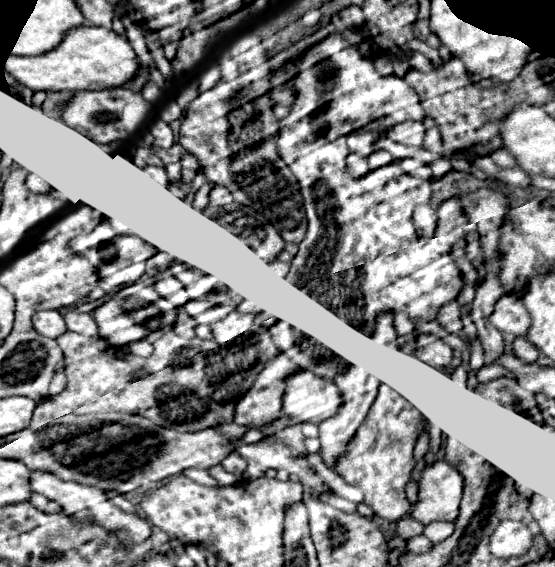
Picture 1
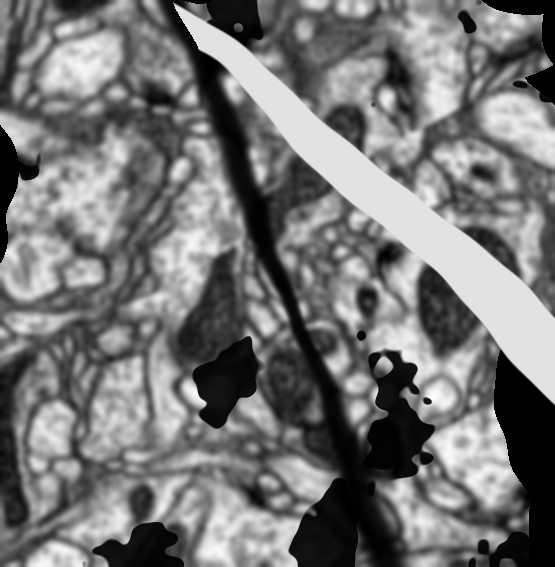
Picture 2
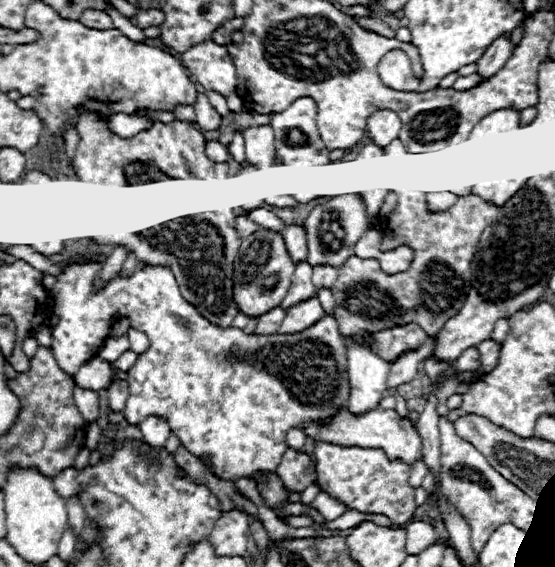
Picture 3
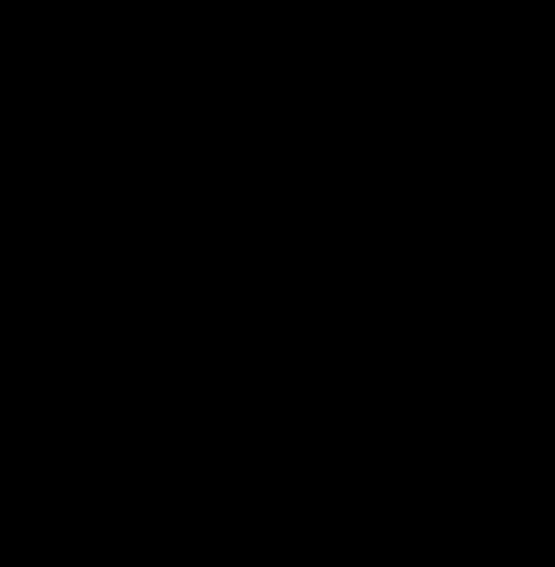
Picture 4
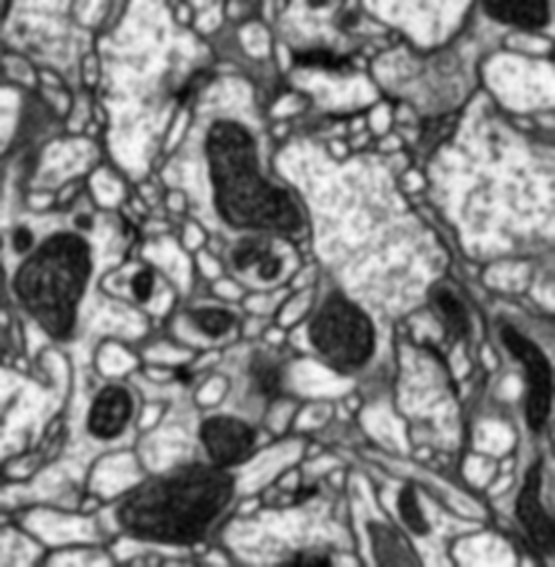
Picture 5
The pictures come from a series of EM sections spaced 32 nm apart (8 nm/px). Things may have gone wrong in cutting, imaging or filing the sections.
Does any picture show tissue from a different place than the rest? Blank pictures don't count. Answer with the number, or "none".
none

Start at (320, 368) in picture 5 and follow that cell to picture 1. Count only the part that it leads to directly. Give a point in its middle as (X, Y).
(307, 397)

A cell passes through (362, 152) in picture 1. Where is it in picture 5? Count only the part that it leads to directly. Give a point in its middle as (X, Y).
(357, 123)

